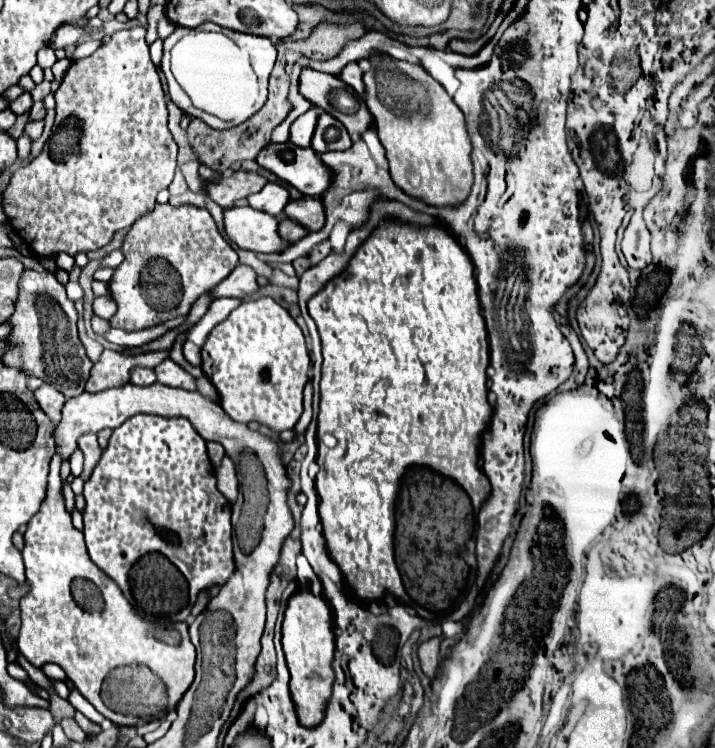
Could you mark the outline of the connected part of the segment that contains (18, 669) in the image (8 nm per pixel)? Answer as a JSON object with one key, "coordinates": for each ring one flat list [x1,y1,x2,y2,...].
{"coordinates":[[18,662,9,663,7,666,7,671,8,674,12,676,12,678,16,678,16,680,20,680,22,684,26,684,26,686,30,686,30,690,32,690,34,694,38,694,38,692,42,690,40,686,36,686,36,684,34,684,34,682,30,680,30,676,26,674,26,670,24,670,24,668,22,668,22,666,18,664]]}

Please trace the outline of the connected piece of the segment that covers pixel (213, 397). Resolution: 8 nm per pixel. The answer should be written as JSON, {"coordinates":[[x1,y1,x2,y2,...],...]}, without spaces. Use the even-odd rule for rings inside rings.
{"coordinates":[[202,376,196,379,197,391,202,394,204,397,210,399,213,402,218,402,219,397,216,388,214,385,206,378]]}

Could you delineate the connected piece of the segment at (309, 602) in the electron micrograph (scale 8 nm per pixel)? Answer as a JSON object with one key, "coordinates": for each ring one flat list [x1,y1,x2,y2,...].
{"coordinates":[[310,586,298,588,286,606,282,624,282,646,290,670,290,692,300,712,300,724,316,726,324,718,324,700,332,690,332,656,334,656,334,632,332,610,324,596,312,594]]}

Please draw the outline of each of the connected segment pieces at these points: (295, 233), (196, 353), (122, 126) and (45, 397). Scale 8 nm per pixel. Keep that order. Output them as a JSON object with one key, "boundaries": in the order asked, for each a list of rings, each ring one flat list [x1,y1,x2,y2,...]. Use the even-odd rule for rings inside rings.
{"boundaries":[[[282,218,280,220,280,238,284,240,284,242,288,242,288,244,292,244,292,242,296,242,296,240,300,240,300,236,304,236,304,228,300,226,300,224,296,224,296,222,292,222,292,220,286,220,286,218]],[[192,342,183,345,183,355,192,366,200,366,200,348,194,346]],[[144,28,114,32,94,54,72,62,60,88,54,92,56,126,64,124,70,116,76,118,82,128,82,138,78,140,80,150,50,150,46,144,38,158,14,172,8,188,4,190,4,210,10,226,38,256,54,258,52,254,58,252,74,256,78,252,102,248,112,240,116,230,130,228,136,218,152,210,156,194,170,186,174,178,178,146,168,130,166,96,156,66,150,60,144,36]],[[42,384,42,386,34,392,34,396,36,396,36,402,40,404,42,412,56,424,56,422,60,420,60,410,62,410,62,406,64,406,64,402,66,402,64,394,58,392,54,386]]]}

